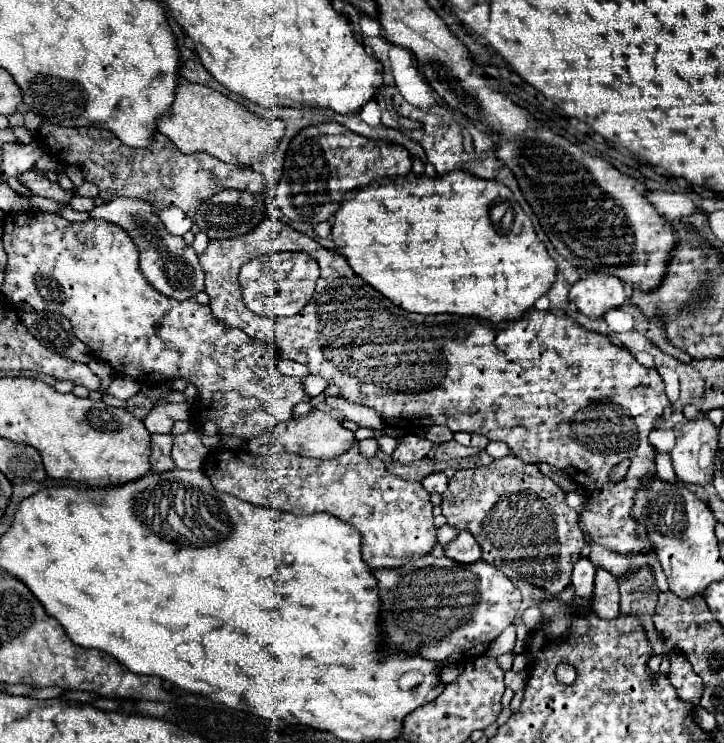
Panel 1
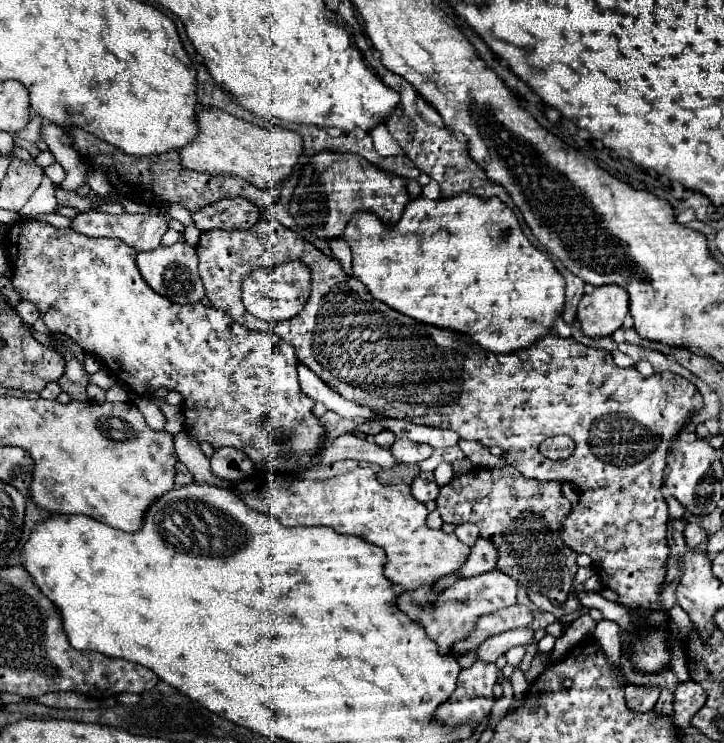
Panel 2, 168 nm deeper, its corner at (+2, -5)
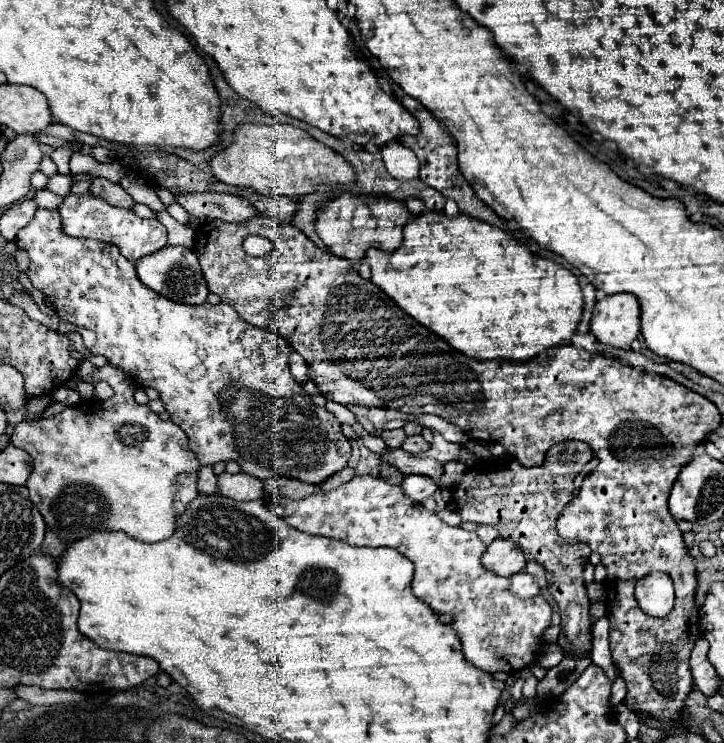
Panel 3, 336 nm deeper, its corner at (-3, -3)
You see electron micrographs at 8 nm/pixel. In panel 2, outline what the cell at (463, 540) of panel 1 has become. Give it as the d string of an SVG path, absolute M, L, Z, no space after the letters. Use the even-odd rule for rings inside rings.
M478 539L470 549L470 557L466 557L466 561L462 563L460 575L474 577L474 575L492 571L496 567L496 559L498 559L496 547L486 539Z

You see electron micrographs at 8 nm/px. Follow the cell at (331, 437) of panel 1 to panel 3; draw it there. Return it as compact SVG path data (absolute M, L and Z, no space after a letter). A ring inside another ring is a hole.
M391 449L389 453L381 455L381 459L395 465L403 475L427 475L431 479L437 479L437 483L443 475L443 465L439 461L429 457L413 457L403 449Z

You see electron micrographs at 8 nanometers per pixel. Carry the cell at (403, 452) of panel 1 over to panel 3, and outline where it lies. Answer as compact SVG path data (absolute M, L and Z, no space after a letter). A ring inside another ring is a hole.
M413 435L413 437L405 439L405 443L403 443L401 449L407 451L407 453L411 453L411 455L419 455L419 453L425 453L429 449L429 443L421 435Z

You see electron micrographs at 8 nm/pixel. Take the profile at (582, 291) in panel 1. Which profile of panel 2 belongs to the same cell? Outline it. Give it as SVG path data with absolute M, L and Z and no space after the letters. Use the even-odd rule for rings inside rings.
M616 285L594 287L592 293L586 293L578 303L578 319L584 335L588 337L606 337L622 327L622 321L628 313L628 293Z

